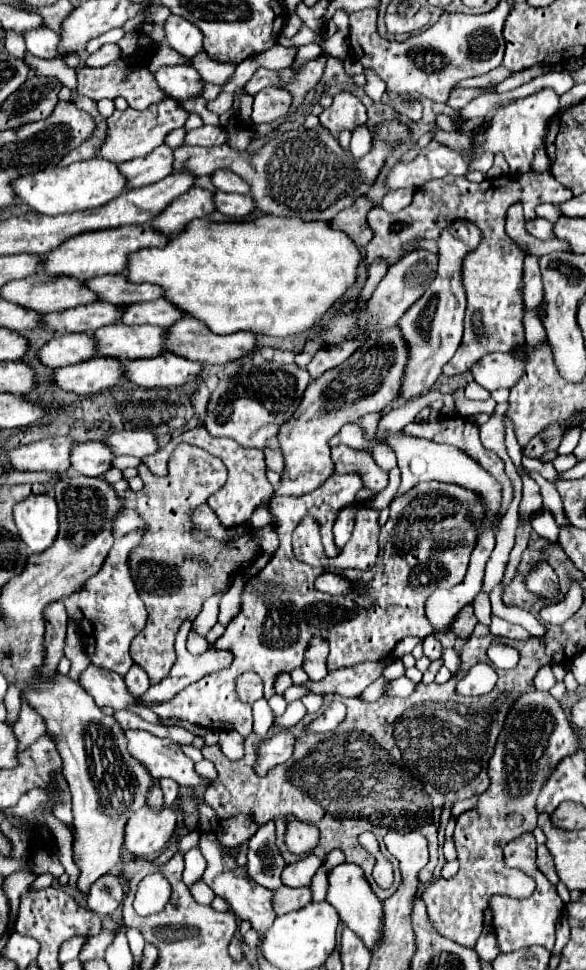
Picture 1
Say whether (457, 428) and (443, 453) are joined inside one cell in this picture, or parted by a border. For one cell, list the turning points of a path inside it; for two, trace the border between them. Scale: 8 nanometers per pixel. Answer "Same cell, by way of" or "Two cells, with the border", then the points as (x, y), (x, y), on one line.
Two cells, with the border (403, 429), (403, 432), (408, 436), (426, 438), (433, 442), (447, 443), (460, 448), (463, 452), (471, 455), (471, 458), (479, 462), (493, 476)

